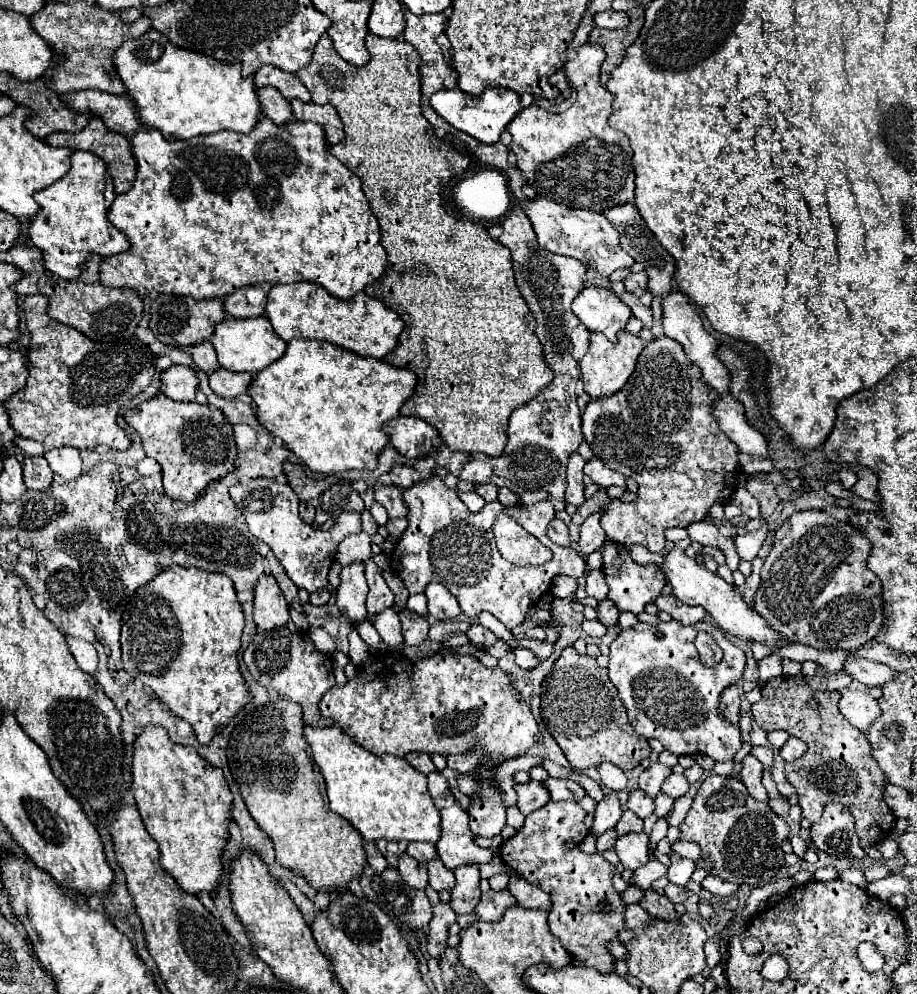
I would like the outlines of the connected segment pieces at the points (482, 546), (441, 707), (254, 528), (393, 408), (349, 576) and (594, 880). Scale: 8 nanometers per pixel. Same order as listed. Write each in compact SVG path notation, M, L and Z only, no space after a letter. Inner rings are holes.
M430 476L406 488L404 500L408 504L410 524L392 552L392 568L410 594L420 594L430 582L440 582L460 600L460 608L466 616L476 618L480 612L488 610L508 630L512 630L524 622L526 612L540 600L542 594L548 592L554 576L560 574L572 578L584 576L586 560L580 558L576 550L558 546L547 536L548 524L554 518L554 508L550 500L532 506L516 504L512 508L506 508L500 502L490 502L480 512L474 514L458 498L458 492L448 490L438 476ZM502 512L514 518L554 552L550 564L520 568L500 556L494 542L492 524L496 514Z
M430 656L414 662L412 668L412 692L400 680L400 672L392 672L392 676L384 676L384 660L374 660L358 668L358 676L348 680L346 686L334 686L328 690L320 702L320 712L326 718L332 718L348 736L352 736L360 746L372 750L372 754L394 754L404 756L408 752L426 752L426 754L464 754L480 750L484 752L484 760L490 756L492 762L486 762L484 768L474 776L478 782L478 796L470 798L470 830L474 836L496 836L506 826L506 806L500 788L494 782L496 768L520 754L526 754L540 738L540 728L532 716L530 704L520 696L514 686L510 674L506 674L500 666L486 668L476 656Z
M254 478L246 484L238 484L230 488L230 496L236 506L242 510L248 530L258 538L264 540L280 564L284 566L286 574L298 588L306 588L308 592L316 592L328 586L328 570L336 558L338 544L350 536L362 532L362 522L358 512L342 512L332 528L320 530L312 524L306 524L298 514L298 496L288 484L278 484L270 478Z
M292 340L286 354L268 368L254 374L250 396L256 404L258 420L270 434L284 440L284 444L306 462L312 472L334 474L344 470L374 470L378 454L388 444L384 424L400 414L402 404L416 388L416 374L406 368L396 368L384 360L364 358L356 352L344 350L330 342L318 340Z
M352 562L342 568L340 586L336 592L336 606L342 614L346 614L352 622L362 622L368 616L366 596L368 586L364 578L364 566L360 562Z
M550 800L544 808L526 816L524 826L510 840L502 842L498 854L510 870L524 876L530 884L542 888L550 896L552 908L548 912L548 924L550 924L552 934L562 942L562 946L572 956L570 964L578 966L578 968L594 968L604 974L604 972L614 972L614 968L616 968L616 958L610 954L608 942L616 940L618 932L624 928L626 904L622 902L620 894L612 886L614 866L602 854L584 854L584 852L580 852L578 846L572 852L564 850L566 840L580 844L580 840L586 836L588 828L584 826L584 818L586 818L586 812L580 808L580 804L568 802L568 800L566 802Z

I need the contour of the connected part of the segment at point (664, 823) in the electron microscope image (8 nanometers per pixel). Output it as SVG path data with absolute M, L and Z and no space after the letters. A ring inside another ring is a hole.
M668 814L668 816L665 816L664 818L659 818L657 820L657 822L654 825L653 831L649 836L649 856L650 858L654 858L654 855L652 855L655 851L655 844L658 843L658 841L660 841L662 838L664 838L667 835L667 831L668 831L668 818L671 815Z

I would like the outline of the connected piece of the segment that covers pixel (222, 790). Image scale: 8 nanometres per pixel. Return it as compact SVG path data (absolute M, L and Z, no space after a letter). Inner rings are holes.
M148 726L136 738L134 760L132 760L134 784L132 792L138 804L138 812L148 834L158 842L160 864L178 882L184 892L198 896L200 892L214 894L222 876L222 852L230 840L228 826L232 822L232 792L224 780L220 768L214 768L190 746L174 744L166 730L160 726Z

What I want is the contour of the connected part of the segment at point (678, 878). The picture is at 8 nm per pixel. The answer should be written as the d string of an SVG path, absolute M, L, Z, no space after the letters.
M676 852L670 854L670 860L672 860L672 864L670 864L670 868L668 868L668 876L666 876L666 878L668 878L672 884L684 888L684 886L690 882L692 872L696 870L696 862L692 862L692 860L688 860L688 858L682 858L682 856L676 854Z

